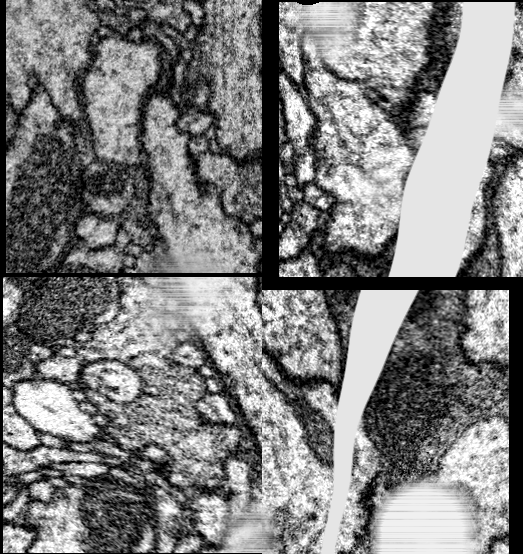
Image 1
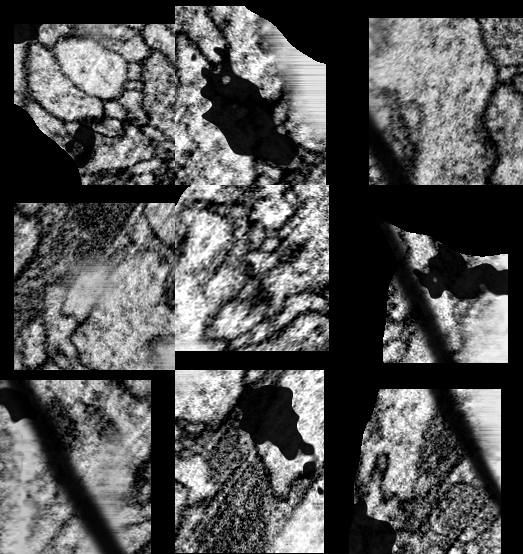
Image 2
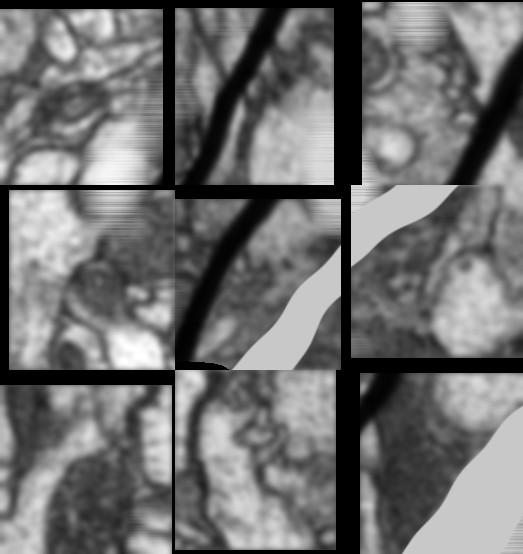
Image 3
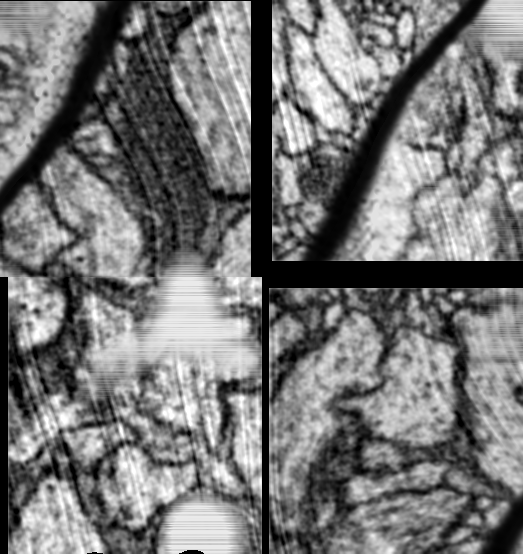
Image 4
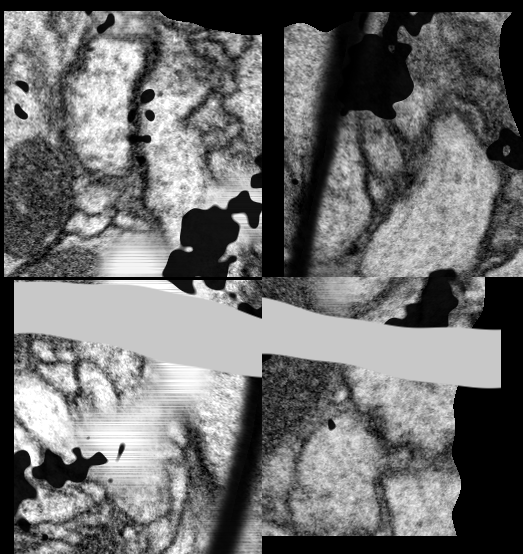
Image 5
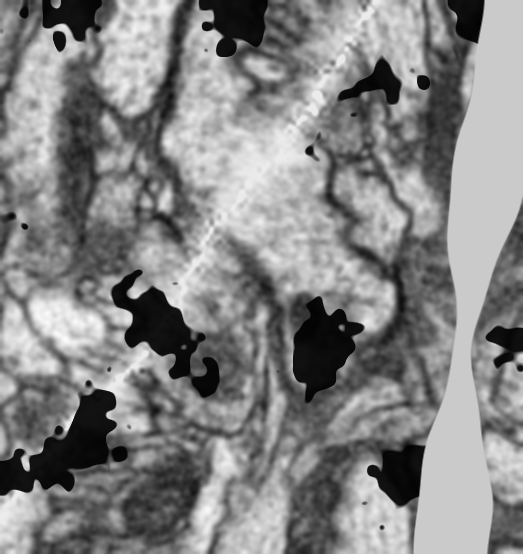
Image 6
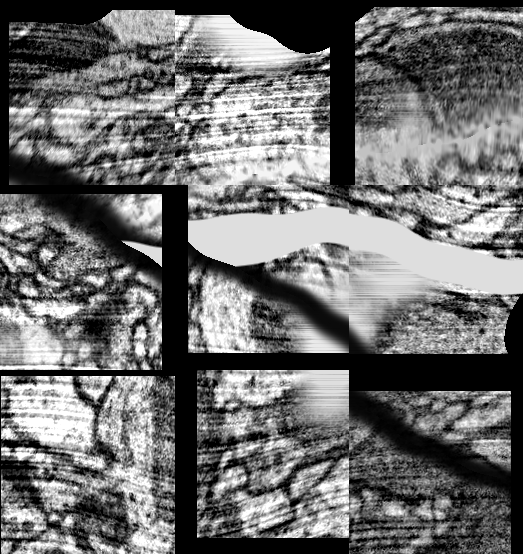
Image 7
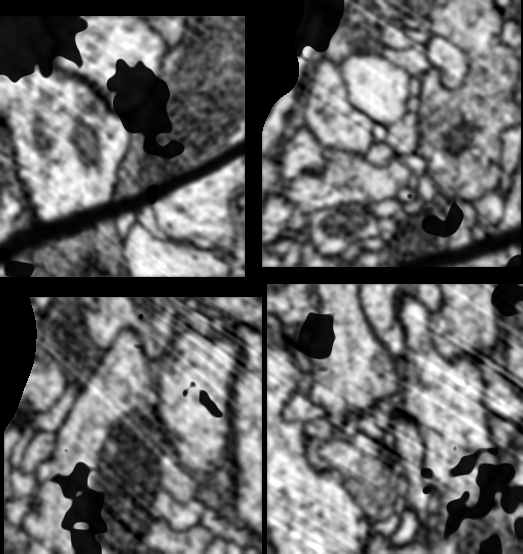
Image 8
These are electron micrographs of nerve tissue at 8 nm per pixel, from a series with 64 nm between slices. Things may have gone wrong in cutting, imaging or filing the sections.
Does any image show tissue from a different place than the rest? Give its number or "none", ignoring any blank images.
7

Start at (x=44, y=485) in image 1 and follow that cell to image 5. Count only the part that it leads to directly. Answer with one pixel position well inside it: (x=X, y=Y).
(x=59, y=549)

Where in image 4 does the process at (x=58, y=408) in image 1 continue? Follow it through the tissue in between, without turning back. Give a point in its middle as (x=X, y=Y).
(x=339, y=50)

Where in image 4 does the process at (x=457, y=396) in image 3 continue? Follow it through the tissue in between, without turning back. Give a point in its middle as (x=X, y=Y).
(x=232, y=92)

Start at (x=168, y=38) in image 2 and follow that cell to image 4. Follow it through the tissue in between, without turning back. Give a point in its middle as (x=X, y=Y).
(x=405, y=29)

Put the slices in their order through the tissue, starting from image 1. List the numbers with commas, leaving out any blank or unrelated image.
1, 3, 5, 8, 2, 6, 4

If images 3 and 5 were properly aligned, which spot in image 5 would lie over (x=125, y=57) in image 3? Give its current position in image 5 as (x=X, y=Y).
(x=56, y=507)

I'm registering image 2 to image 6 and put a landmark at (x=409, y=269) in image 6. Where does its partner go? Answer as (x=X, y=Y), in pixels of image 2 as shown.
(x=182, y=546)

